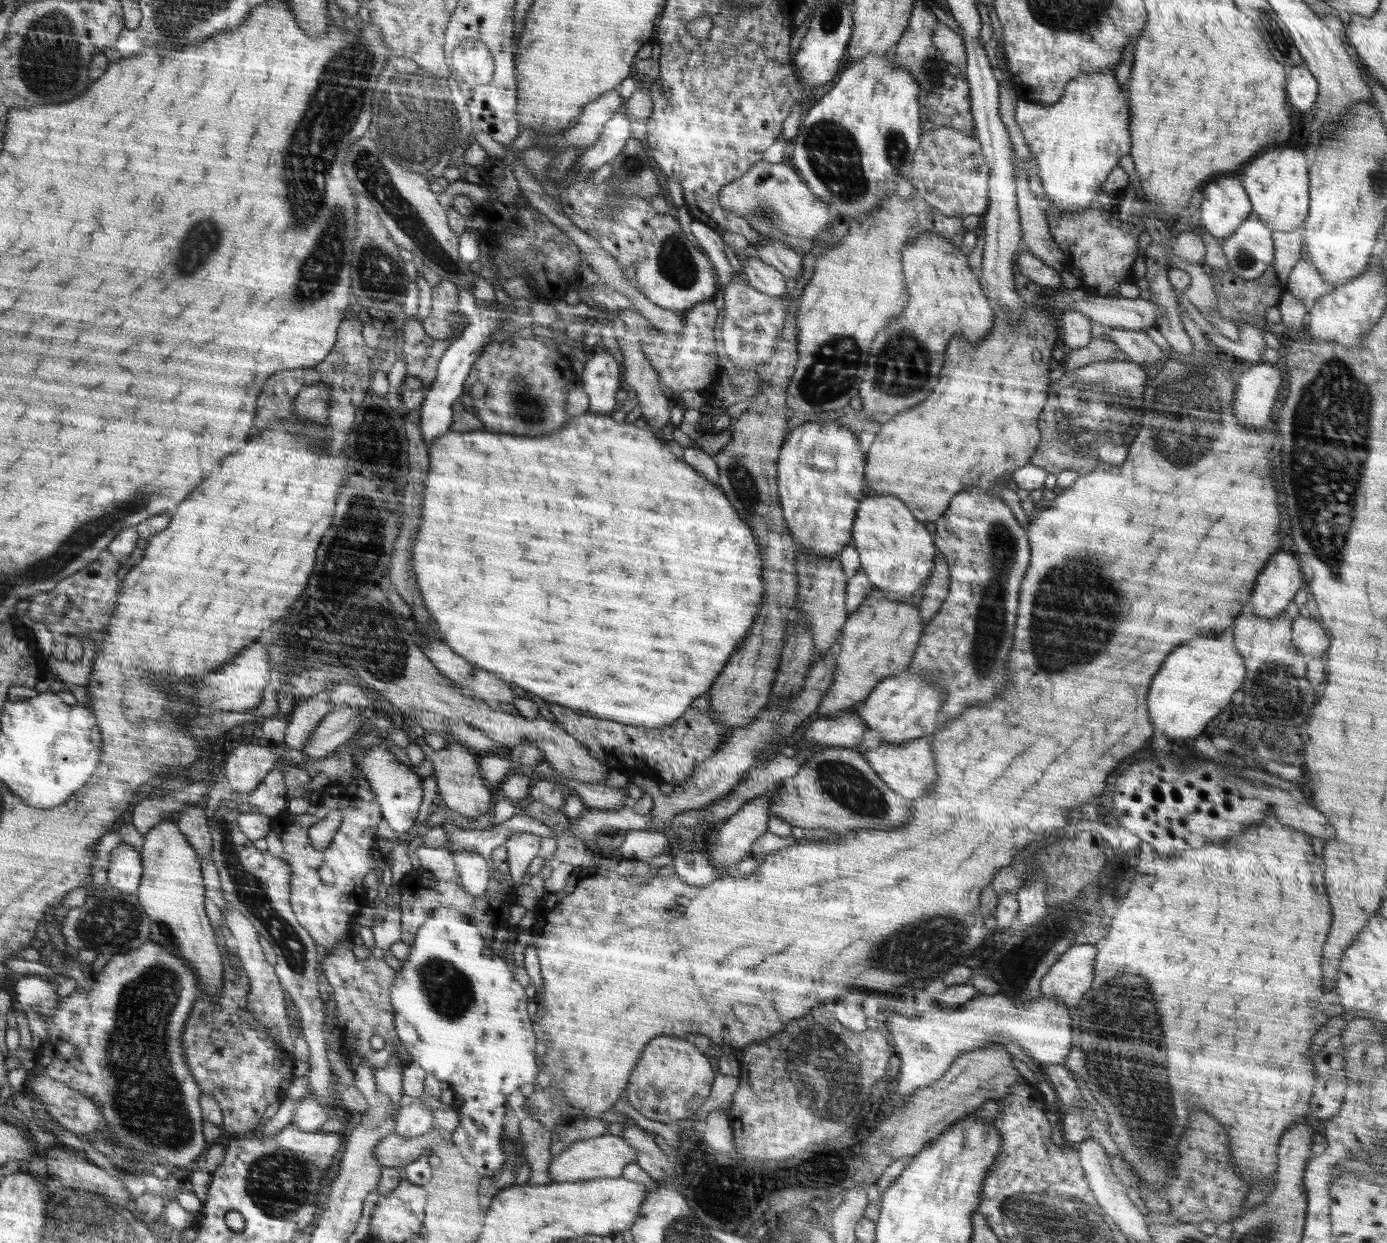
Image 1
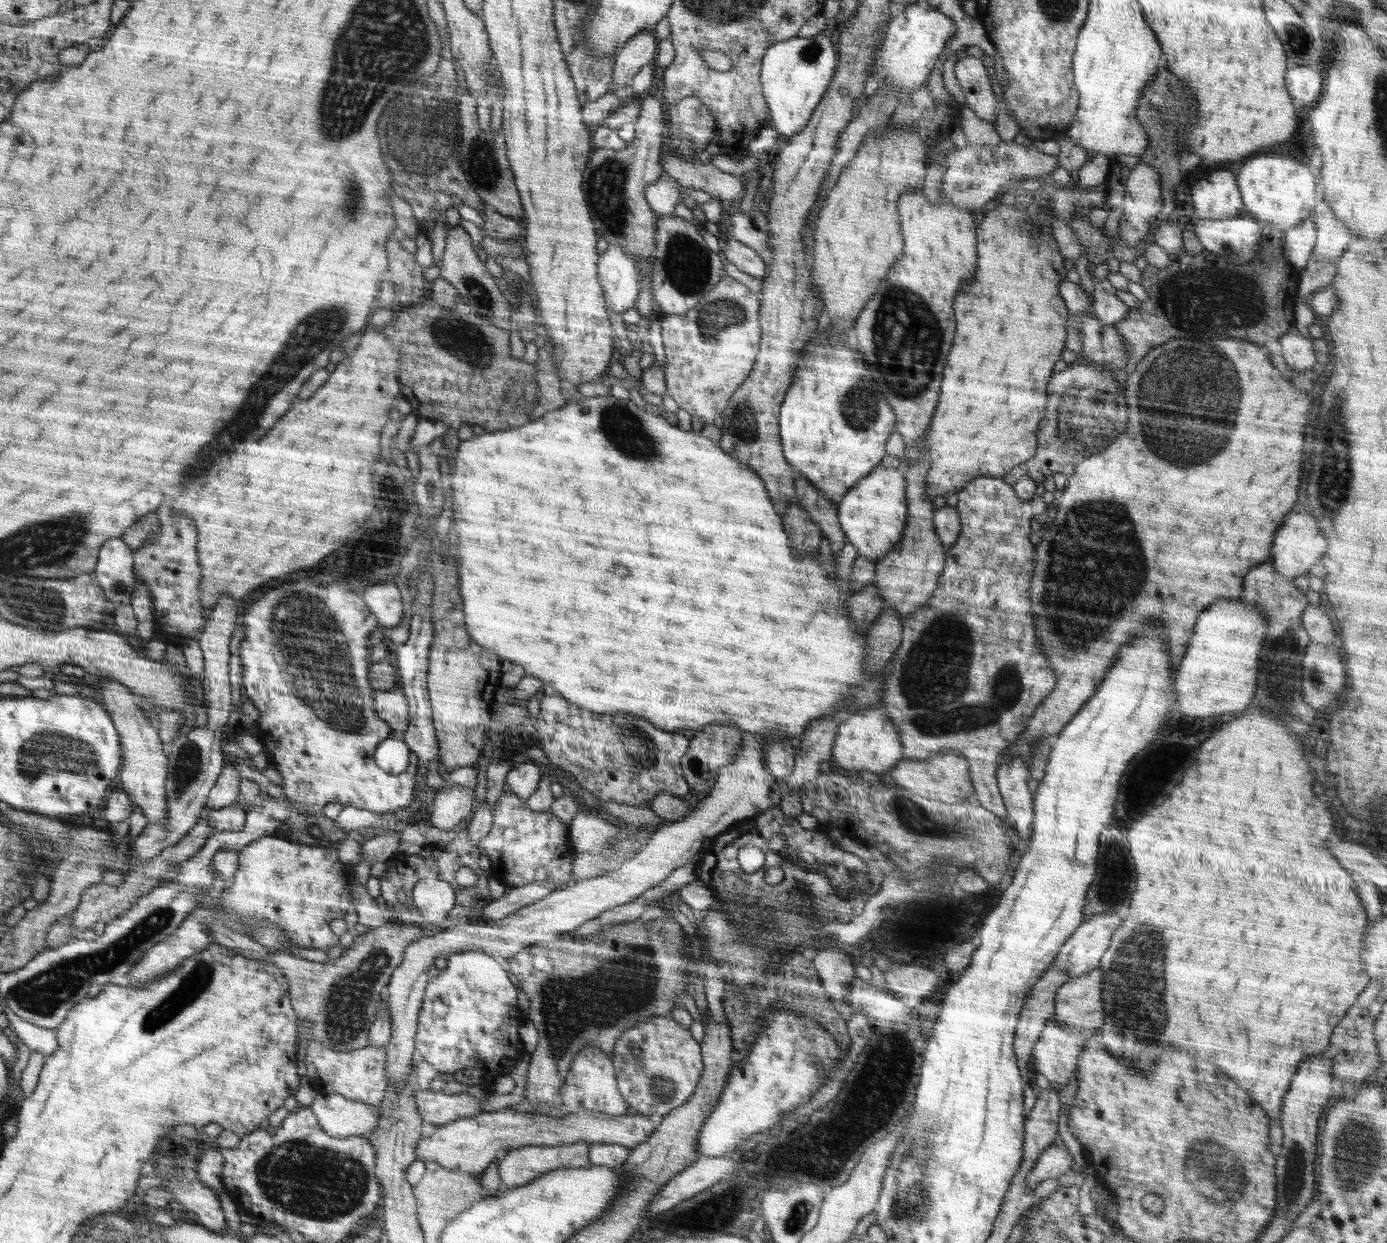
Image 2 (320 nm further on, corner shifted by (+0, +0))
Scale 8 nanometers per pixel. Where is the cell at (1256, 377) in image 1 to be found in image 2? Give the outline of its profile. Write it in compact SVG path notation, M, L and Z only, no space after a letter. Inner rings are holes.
M1293 327L1286 334L1279 337L1275 346L1284 357L1286 364L1294 372L1310 370L1317 363L1312 337L1305 337L1300 334L1297 328Z

